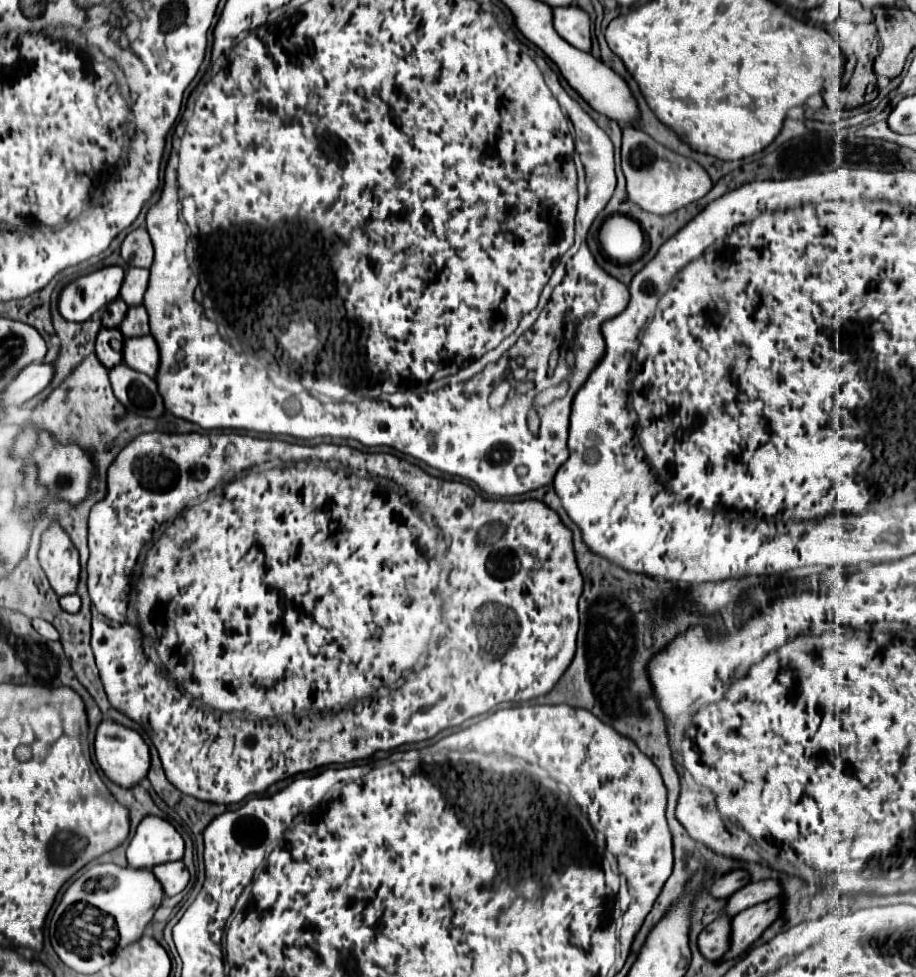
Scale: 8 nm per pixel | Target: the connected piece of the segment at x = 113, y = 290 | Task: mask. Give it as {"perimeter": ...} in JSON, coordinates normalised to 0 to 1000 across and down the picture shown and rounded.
{"perimeter":[[[129,271],[111,273],[76,288],[63,304],[63,318],[72,329],[94,329],[107,316],[124,308],[131,300],[135,275]]]}

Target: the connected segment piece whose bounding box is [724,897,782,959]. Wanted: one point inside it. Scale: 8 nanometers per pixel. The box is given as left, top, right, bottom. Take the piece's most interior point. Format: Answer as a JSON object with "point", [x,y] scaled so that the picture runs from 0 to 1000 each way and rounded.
{"point":[816,948]}

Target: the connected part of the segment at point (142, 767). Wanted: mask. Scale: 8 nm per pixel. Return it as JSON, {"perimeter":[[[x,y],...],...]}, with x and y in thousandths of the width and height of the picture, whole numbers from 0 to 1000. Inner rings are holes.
{"perimeter":[[[111,738],[105,748],[103,768],[106,781],[116,791],[116,795],[135,808],[148,806],[155,799],[155,795],[162,793],[164,769],[162,769],[162,763],[155,758],[155,754],[146,746],[133,744],[124,738]]]}

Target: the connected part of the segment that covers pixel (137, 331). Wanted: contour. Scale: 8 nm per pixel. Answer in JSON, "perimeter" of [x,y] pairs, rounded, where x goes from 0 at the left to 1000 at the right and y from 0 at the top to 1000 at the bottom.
{"perimeter":[[[146,312],[146,316],[140,316],[135,329],[131,331],[131,339],[135,345],[155,345],[162,343],[162,320],[157,312]]]}

